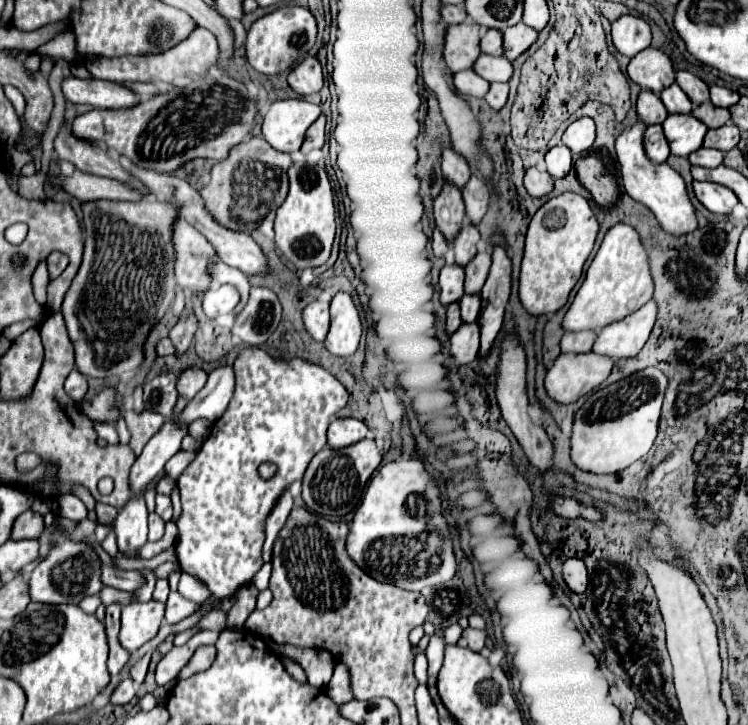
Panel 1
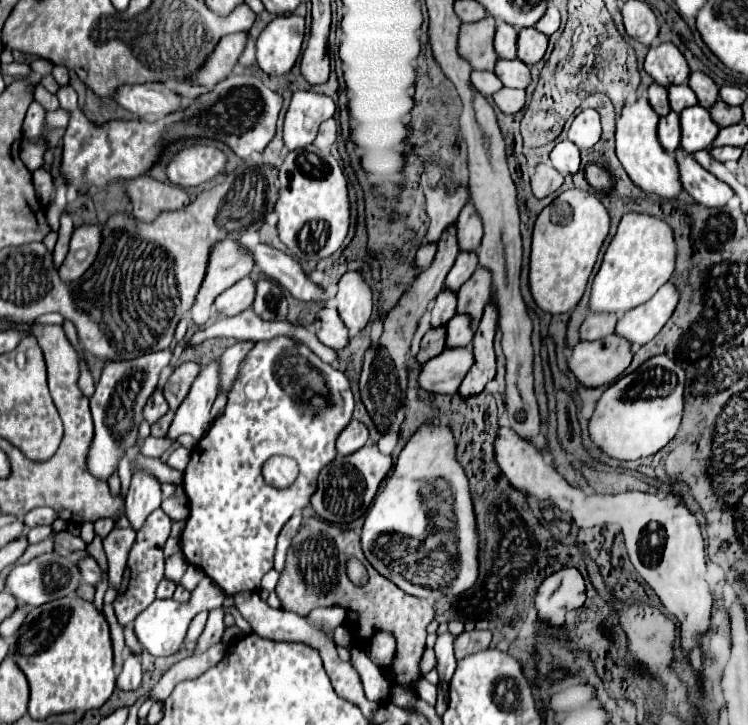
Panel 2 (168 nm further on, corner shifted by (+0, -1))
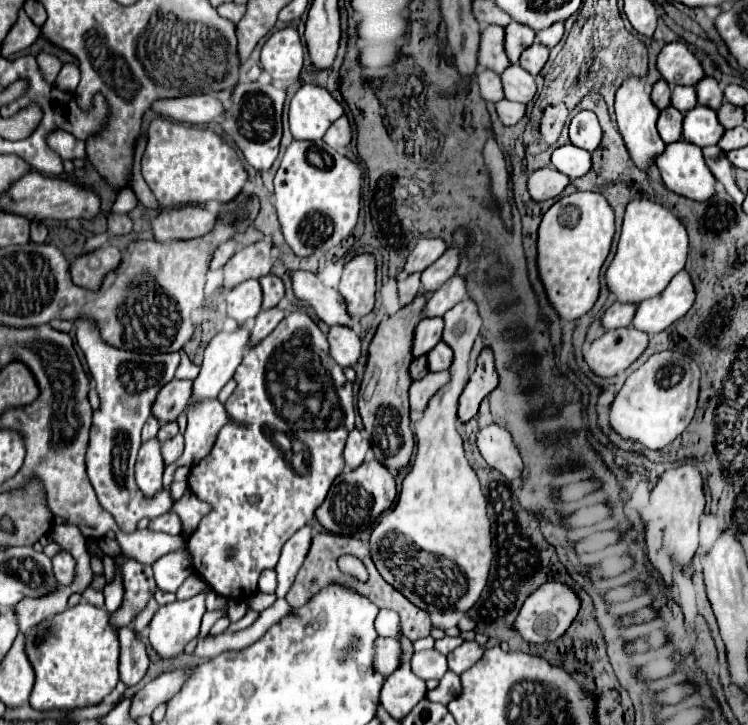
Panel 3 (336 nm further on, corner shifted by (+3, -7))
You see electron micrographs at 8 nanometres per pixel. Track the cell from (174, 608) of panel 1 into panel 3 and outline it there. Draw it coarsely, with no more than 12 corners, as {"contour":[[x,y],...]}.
{"contour":[[190,574],[178,588],[176,598],[188,600],[208,588],[206,580]]}

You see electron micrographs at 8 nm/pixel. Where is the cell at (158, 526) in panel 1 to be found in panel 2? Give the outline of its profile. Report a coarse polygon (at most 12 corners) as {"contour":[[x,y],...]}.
{"contour":[[161,508],[136,534],[113,602],[121,626],[156,599],[173,520]]}

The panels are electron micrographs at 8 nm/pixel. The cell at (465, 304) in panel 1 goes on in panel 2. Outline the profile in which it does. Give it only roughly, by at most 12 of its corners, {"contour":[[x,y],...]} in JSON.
{"contour":[[455,314],[445,326],[445,346],[469,346],[469,318]]}

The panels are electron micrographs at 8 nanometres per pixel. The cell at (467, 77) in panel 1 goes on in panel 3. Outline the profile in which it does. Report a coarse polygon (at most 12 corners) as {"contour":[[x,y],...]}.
{"contour":[[492,70],[478,72],[478,86],[484,100],[504,98],[500,76]]}

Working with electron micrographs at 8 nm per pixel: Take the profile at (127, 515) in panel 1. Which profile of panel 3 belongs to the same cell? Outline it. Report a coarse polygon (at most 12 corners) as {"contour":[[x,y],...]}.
{"contour":[[156,438],[142,442],[134,472],[146,498],[162,492],[164,462]]}

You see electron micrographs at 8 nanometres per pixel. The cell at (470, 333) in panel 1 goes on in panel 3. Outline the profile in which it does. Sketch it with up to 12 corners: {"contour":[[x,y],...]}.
{"contour":[[428,372],[410,386],[410,410],[424,410],[450,380],[450,372]]}

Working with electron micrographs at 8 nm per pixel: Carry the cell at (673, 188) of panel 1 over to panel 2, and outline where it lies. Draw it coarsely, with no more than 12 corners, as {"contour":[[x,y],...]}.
{"contour":[[645,98],[625,102],[617,158],[645,192],[677,198],[675,156]]}

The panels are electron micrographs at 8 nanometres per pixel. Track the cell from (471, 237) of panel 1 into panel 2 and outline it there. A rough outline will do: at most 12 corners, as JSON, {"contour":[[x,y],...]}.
{"contour":[[459,254],[445,288],[459,292],[477,266],[477,254]]}

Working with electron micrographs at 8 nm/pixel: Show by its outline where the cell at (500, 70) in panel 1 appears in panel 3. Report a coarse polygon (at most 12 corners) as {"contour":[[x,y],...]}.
{"contour":[[508,66],[500,76],[504,96],[530,102],[536,94],[534,76],[522,66]]}

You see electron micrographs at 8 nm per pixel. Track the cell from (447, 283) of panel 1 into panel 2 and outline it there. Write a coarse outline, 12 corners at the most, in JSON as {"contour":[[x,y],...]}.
{"contour":[[439,292],[431,310],[433,328],[455,316],[455,294]]}

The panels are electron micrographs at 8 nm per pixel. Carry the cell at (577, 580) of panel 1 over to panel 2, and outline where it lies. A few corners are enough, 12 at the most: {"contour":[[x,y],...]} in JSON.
{"contour":[[577,568],[543,580],[535,596],[541,624],[559,628],[585,602]]}

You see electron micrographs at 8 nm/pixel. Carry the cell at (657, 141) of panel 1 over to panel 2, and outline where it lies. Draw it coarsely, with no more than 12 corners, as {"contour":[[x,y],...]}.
{"contour":[[679,114],[659,120],[659,142],[675,152],[681,142]]}

